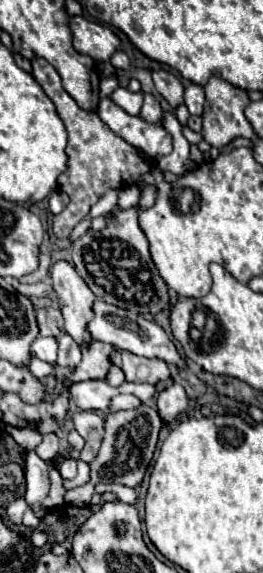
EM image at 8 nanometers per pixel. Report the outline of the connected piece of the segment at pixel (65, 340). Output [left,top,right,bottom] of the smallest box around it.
[57,334,79,368]

